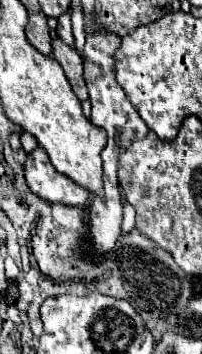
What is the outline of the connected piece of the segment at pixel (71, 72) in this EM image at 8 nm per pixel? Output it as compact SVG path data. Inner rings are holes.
M59 37L51 41L51 47L53 47L53 57L59 61L59 65L63 67L69 83L73 85L73 91L75 95L85 101L87 99L87 87L85 87L85 79L83 79L83 61L81 57L77 55L77 51L69 45L65 45Z

